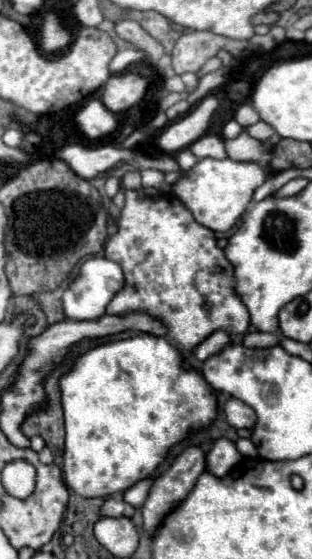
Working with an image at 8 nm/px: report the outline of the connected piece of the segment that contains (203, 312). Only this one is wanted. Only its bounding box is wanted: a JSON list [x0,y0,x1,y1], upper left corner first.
[104,190,250,364]

